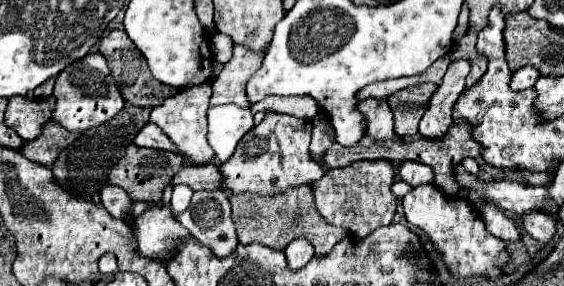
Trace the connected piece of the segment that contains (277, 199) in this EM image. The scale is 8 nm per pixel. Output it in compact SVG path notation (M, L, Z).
M299 185L293 189L287 189L283 193L275 195L259 195L253 199L247 199L247 193L229 195L231 207L233 207L233 221L237 225L239 241L243 245L247 243L263 243L267 247L283 251L291 241L295 239L307 239L315 247L315 257L327 255L341 239L345 239L349 233L345 229L337 229L329 225L315 209L313 199L309 197L309 185Z

